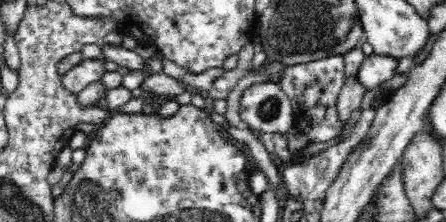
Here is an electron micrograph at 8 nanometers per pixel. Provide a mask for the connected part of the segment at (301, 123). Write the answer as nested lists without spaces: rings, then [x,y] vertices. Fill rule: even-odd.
[[[335,54],[322,60],[305,61],[283,68],[277,83],[293,107],[293,128],[306,135],[309,142],[327,142],[339,136],[346,125],[337,114],[336,103],[345,83],[343,55]]]

